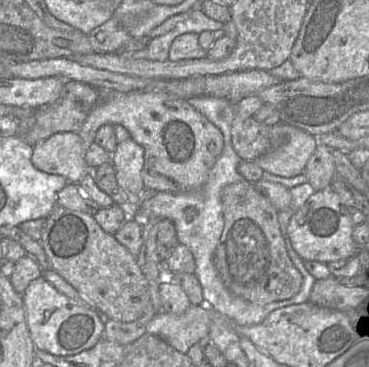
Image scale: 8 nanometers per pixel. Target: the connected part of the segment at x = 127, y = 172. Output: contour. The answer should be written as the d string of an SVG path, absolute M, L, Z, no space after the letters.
M131 137L119 142L111 154L110 162L115 168L116 179L127 195L126 210L129 218L138 213L143 201L143 161L143 148Z

